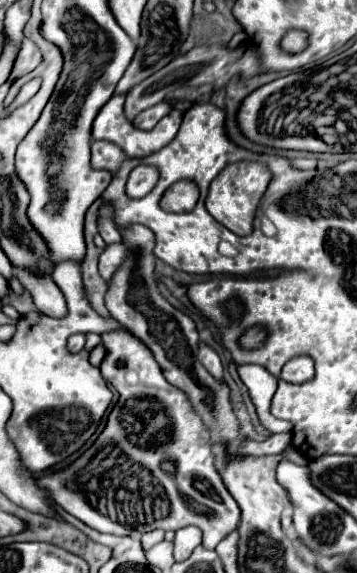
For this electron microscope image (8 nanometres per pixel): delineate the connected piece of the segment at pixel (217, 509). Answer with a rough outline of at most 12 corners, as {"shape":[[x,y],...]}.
{"shape":[[102,333],[120,393],[96,443],[40,475],[66,513],[140,537],[240,509],[152,351]]}

